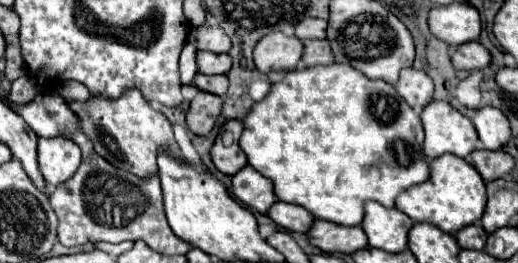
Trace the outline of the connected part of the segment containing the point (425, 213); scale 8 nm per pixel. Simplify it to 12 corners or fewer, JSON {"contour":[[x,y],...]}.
{"contour":[[442,154],[396,208],[448,234],[480,222],[486,184]]}

